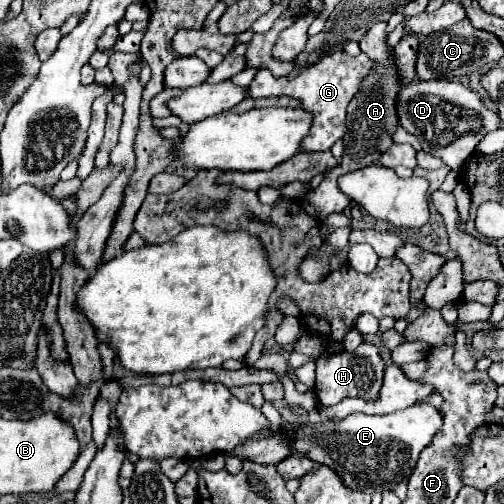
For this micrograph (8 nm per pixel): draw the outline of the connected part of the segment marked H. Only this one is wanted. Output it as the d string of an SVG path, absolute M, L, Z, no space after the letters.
M363 343L353 353L337 353L329 357L317 359L317 385L315 385L315 397L319 407L327 409L331 405L337 405L345 397L361 397L365 401L377 401L377 393L381 391L385 373L385 363L381 359L381 353L375 345Z

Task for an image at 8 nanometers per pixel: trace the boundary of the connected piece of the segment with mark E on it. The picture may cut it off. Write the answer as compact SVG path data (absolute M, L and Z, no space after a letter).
M411 405L389 415L353 413L341 421L321 421L311 427L295 427L295 449L309 459L331 467L341 475L347 487L373 491L391 491L415 469L419 453L441 429L441 411L433 405Z

